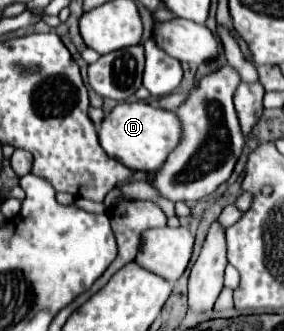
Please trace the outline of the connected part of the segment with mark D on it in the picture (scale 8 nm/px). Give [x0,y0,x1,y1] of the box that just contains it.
[99,101,181,173]

